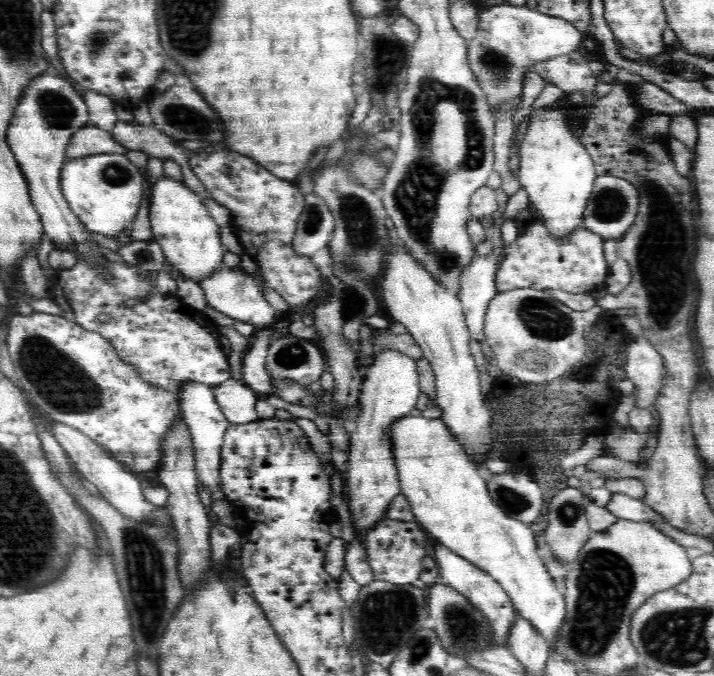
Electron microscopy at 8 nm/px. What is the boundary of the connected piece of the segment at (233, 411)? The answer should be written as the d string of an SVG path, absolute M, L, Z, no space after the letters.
M231 377L229 381L214 388L214 395L216 403L231 424L259 420L255 408L260 397L247 385L242 385Z

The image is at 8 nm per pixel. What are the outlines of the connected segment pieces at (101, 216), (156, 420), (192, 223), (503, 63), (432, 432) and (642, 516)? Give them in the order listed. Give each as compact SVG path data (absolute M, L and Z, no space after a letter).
M100 153L64 162L61 191L71 211L89 232L116 236L131 226L142 204L144 183L138 167L126 155Z
M34 312L27 316L19 314L10 318L7 328L7 349L10 353L11 362L14 365L15 376L19 378L20 385L22 385L24 392L29 396L31 402L34 402L34 405L38 406L38 409L42 410L42 413L50 418L50 421L61 422L61 424L79 430L79 432L85 434L89 440L93 440L96 445L102 447L114 460L122 463L132 473L148 472L148 470L158 469L160 458L162 458L163 455L161 454L162 438L170 434L174 422L177 421L181 414L179 400L177 400L173 392L159 390L156 386L147 384L144 379L138 375L138 371L136 371L132 365L120 359L118 351L114 349L114 346L110 344L110 341L108 341L106 337L102 337L101 334L98 334L98 331L86 330L80 323L70 321L70 319L44 312Z
M160 177L152 186L149 202L152 240L161 246L170 269L176 268L180 275L198 285L221 269L224 265L222 258L227 251L220 238L221 226L207 212L200 196L170 177Z
M504 3L480 12L475 35L468 42L467 60L486 95L494 120L500 105L520 102L523 76L528 71L534 71L536 63L577 51L586 39L584 33L565 18L542 14L526 7L526 4L514 6Z
M411 414L410 416L401 419L400 421L396 422L391 429L393 432L391 433L391 437L393 438L393 452L394 452L394 461L395 466L397 467L397 473L399 476L399 485L401 488L401 493L407 498L407 501L410 503L412 512L416 518L416 522L420 522L424 529L428 531L428 533L432 534L434 538L438 538L440 540L440 544L445 546L446 549L452 550L456 554L459 554L462 558L466 559L469 563L476 565L479 569L482 569L486 573L488 573L496 582L499 582L499 585L506 591L507 596L510 597L511 604L514 605L515 610L519 616L529 622L531 626L545 640L550 643L550 652L552 649L551 642L554 641L554 638L558 638L558 634L560 634L560 630L562 628L562 624L564 624L566 620L566 607L565 607L565 595L562 594L554 583L554 577L550 574L548 567L546 567L546 561L544 558L541 558L536 552L536 538L528 528L528 525L522 523L520 521L516 521L514 518L510 518L507 514L502 512L502 509L496 505L494 499L491 498L489 490L487 489L487 482L485 478L482 478L481 474L478 474L476 468L470 465L468 462L468 458L466 458L466 453L462 448L462 445L453 438L454 435L450 434L450 431L446 429L446 425L442 423L442 418L440 420L436 419L426 419L422 417L420 414Z
M614 493L610 502L604 507L618 516L618 519L667 524L662 515L646 505L643 499L634 499L624 493Z

